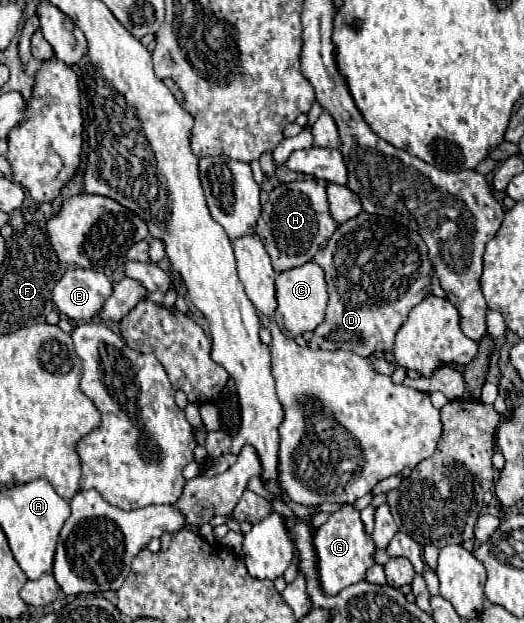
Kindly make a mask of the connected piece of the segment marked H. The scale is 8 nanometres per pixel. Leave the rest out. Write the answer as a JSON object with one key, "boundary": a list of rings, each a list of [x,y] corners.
{"boundary":[[[314,178],[281,184],[269,194],[269,202],[261,208],[255,234],[263,242],[277,274],[311,262],[313,256],[327,246],[329,238],[337,230],[337,222],[329,214],[327,184],[325,180]]]}

